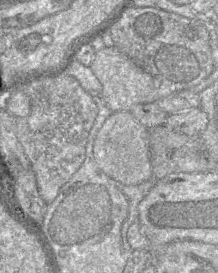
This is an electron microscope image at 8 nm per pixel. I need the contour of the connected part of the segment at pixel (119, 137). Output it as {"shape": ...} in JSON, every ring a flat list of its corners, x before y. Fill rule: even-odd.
{"shape":[[130,111,112,113,103,123,94,141,93,156,97,166,109,178,124,185,138,185,153,179,149,133]]}

